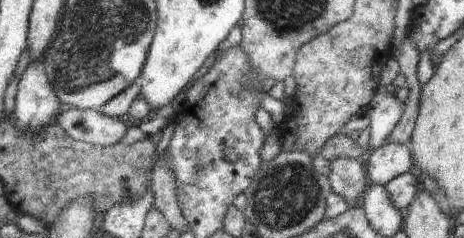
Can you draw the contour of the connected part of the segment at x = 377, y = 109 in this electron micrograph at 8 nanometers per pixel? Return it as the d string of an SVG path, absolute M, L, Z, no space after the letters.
M379 86L367 109L367 115L370 118L370 150L382 146L384 138L390 134L392 128L396 128L406 108L404 102L396 95L388 94L384 88L385 86Z

